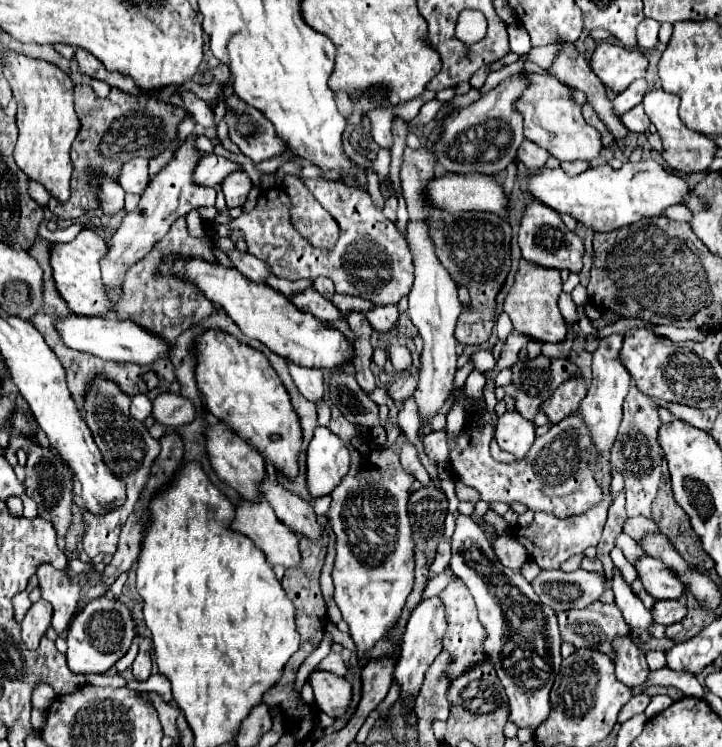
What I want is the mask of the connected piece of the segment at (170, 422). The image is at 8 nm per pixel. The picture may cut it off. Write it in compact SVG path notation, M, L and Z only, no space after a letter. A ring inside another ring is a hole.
M161 393L153 401L153 413L151 415L153 415L155 423L175 429L175 427L181 427L181 425L193 421L195 407L193 407L193 403L185 401L185 397L181 397L181 395Z

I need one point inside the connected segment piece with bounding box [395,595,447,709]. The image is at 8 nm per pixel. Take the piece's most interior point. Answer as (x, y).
(423, 640)

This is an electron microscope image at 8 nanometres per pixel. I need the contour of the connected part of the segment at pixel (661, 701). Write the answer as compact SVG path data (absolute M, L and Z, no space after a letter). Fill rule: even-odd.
M655 695L655 697L651 697L651 703L649 703L649 707L645 709L645 715L651 719L651 717L655 717L657 713L665 711L669 705L671 705L671 697L669 697L669 695Z

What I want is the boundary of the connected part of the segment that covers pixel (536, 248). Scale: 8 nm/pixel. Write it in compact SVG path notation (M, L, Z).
M531 201L521 217L519 227L519 247L523 251L523 257L527 261L535 261L543 267L555 267L555 269L569 269L569 271L581 271L583 265L583 241L567 229L567 225L561 221L561 215L555 209L549 209L541 201Z

